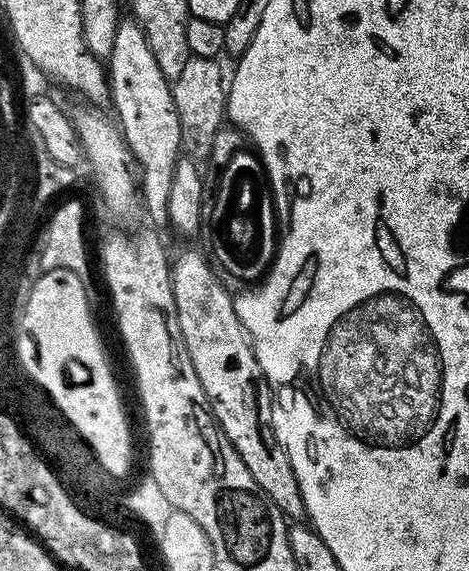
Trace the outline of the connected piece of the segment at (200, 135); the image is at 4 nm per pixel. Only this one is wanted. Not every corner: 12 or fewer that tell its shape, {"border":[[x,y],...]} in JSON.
{"border":[[193,55],[171,80],[182,151],[202,161],[226,123],[226,75]]}

